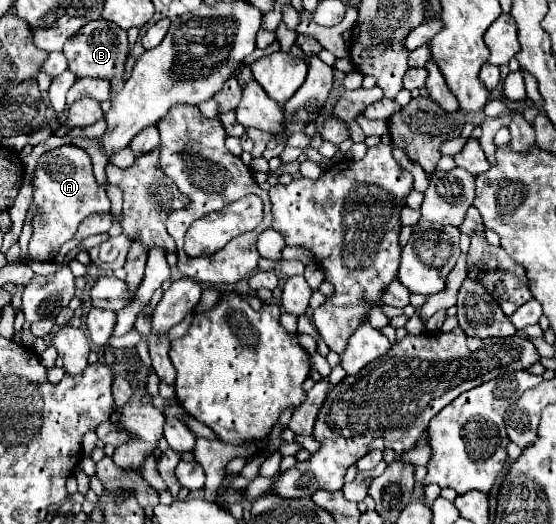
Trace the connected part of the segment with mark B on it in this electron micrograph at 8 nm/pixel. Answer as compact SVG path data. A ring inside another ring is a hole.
M98 19L86 23L76 37L66 41L64 55L68 59L68 69L76 77L98 77L98 79L116 79L122 77L126 71L126 59L128 59L128 37L126 31L118 25Z

